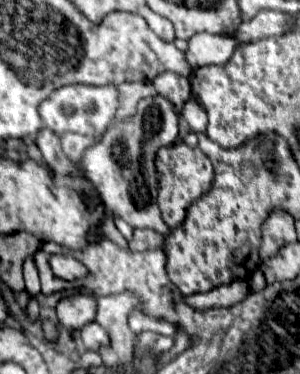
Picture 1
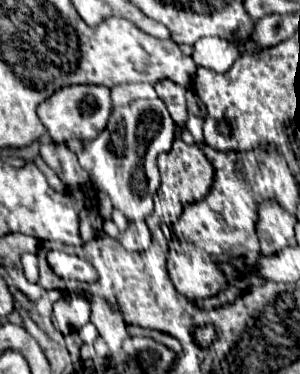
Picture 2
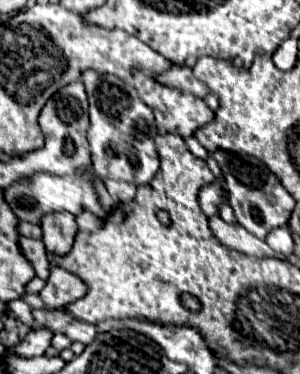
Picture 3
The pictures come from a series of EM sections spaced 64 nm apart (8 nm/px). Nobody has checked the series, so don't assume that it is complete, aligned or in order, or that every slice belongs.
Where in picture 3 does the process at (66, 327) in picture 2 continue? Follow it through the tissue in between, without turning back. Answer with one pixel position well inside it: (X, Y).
(35, 344)

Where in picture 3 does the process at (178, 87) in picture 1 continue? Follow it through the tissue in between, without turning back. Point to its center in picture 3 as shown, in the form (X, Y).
(175, 111)

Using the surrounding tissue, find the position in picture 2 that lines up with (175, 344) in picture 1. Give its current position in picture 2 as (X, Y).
(178, 351)

